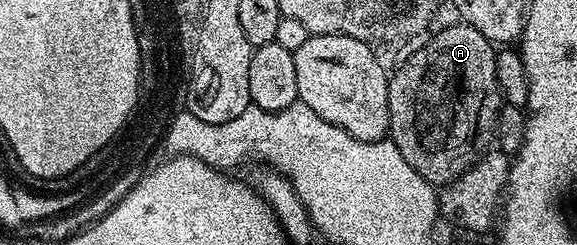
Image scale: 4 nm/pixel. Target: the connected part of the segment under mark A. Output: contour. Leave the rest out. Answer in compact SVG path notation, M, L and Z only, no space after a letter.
M454 21L454 24L451 27L446 27L443 31L438 31L429 36L429 39L426 44L422 45L420 49L416 49L415 52L409 53L405 56L406 60L403 61L402 64L399 65L395 71L392 71L392 74L389 76L390 84L388 85L388 113L390 114L390 130L388 132L389 138L396 145L396 149L400 149L400 153L404 153L404 161L408 161L408 165L412 165L412 169L416 169L416 173L420 173L420 177L424 177L432 184L435 185L445 185L450 183L456 177L460 177L465 171L466 168L471 166L472 158L470 159L470 154L473 153L474 147L470 142L474 139L474 134L478 131L478 118L482 115L482 106L485 105L486 99L490 103L499 102L500 96L498 93L498 81L496 79L496 57L498 56L498 51L496 50L495 44L492 44L488 41L488 37L484 37L484 33L480 33L476 29L472 29L468 26L467 23L463 23L461 21Z

